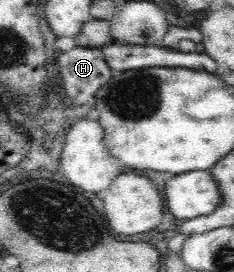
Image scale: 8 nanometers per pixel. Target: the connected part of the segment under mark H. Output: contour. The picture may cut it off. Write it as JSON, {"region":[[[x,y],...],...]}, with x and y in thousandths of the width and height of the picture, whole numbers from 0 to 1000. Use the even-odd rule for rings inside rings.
{"region":[[[325,165],[269,188],[244,217],[269,324],[325,390],[389,360],[479,283],[479,254],[444,217],[436,173],[355,176]]]}

